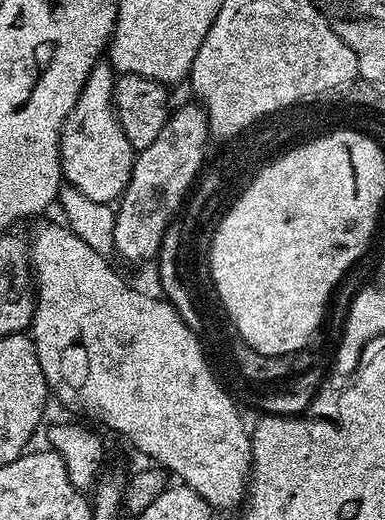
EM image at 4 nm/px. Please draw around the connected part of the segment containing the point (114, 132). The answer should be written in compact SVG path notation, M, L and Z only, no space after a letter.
M97 63L86 78L74 110L70 110L60 130L60 170L63 179L71 187L82 190L86 198L111 205L115 205L128 189L134 159L132 143L126 134L122 134L116 108L112 105L113 83L113 69L107 63Z

